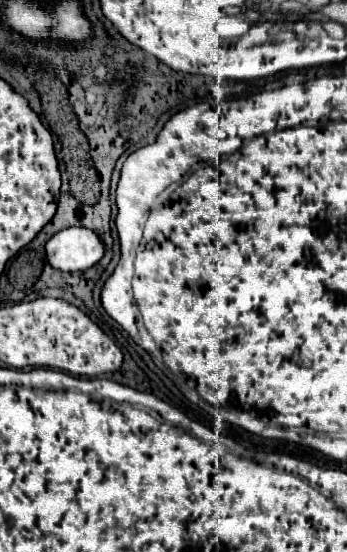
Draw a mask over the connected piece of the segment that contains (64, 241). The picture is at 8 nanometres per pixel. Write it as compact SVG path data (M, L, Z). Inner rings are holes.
M66 227L46 243L46 259L60 271L86 271L104 257L104 241L94 229Z

